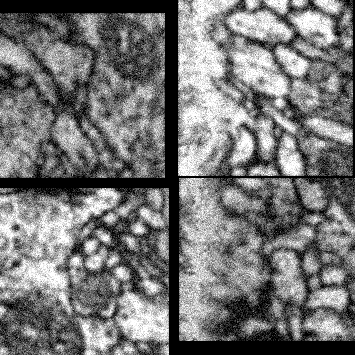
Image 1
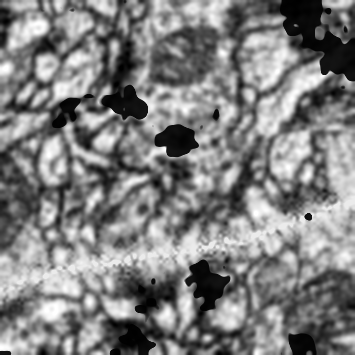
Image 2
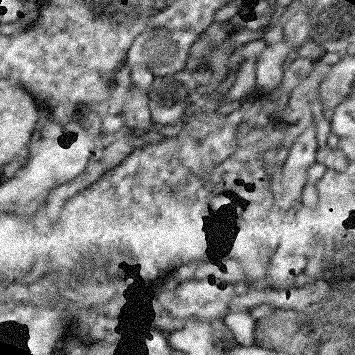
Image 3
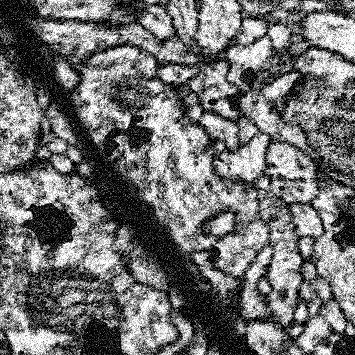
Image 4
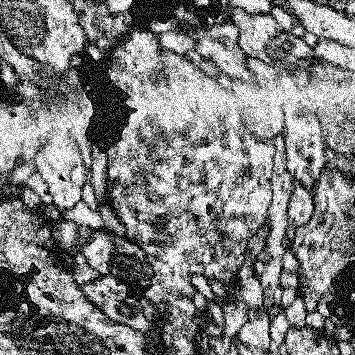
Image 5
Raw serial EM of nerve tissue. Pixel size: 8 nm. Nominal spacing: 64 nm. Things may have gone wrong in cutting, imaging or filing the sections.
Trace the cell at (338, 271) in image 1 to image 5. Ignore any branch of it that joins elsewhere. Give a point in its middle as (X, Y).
(295, 314)

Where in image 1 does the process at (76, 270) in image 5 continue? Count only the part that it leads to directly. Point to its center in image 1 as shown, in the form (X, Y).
(94, 262)

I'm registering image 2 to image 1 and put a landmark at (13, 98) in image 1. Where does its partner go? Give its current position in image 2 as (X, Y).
(314, 109)

